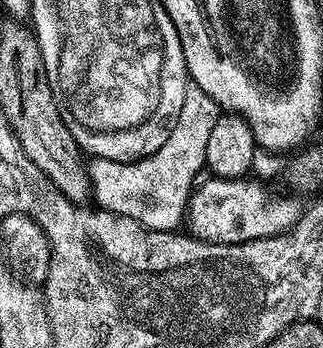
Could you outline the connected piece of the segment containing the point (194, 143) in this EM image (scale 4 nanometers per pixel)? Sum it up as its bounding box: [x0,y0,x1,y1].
[88,83,220,232]

